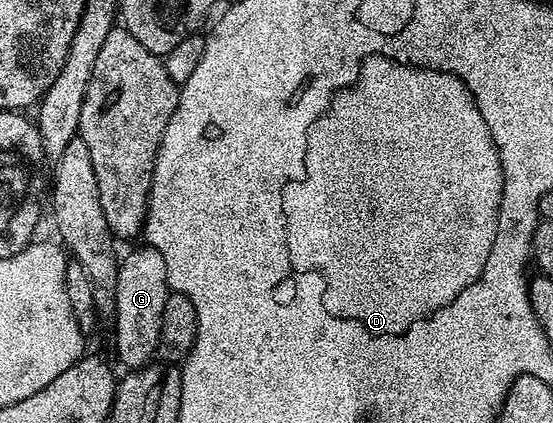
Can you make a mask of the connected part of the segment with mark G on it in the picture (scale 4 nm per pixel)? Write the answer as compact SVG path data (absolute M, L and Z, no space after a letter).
M149 245L130 252L121 258L118 286L115 287L116 353L127 370L135 371L149 364L159 348L162 312L169 295L166 279L166 261L162 253Z

